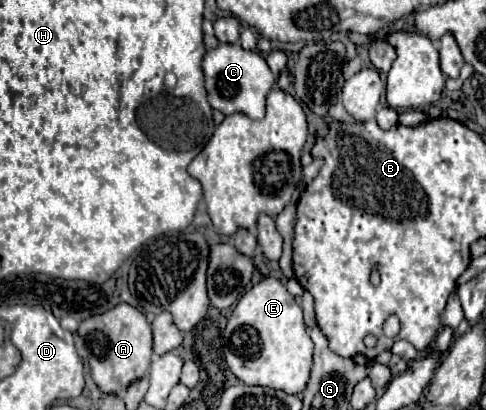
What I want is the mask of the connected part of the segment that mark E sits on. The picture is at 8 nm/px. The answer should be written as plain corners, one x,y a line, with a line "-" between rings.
265,278
243,294
243,298
237,302
227,322
223,340
225,340
223,344
225,362
241,382
251,386
267,386
273,390
283,390
287,394
301,394
305,390
313,364
313,340
305,330
301,306
295,302
295,298
287,292
285,284
281,284
279,280

